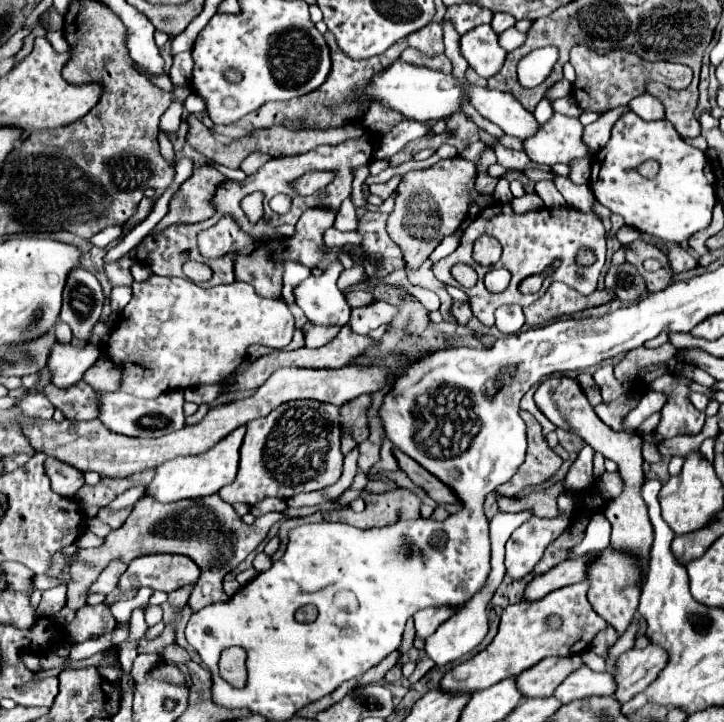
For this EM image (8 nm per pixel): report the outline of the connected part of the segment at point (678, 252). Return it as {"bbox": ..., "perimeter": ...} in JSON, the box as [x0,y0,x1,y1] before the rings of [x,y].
{"bbox":[662,243,698,275],"perimeter":[[[662,243],[662,245],[666,245],[668,251],[670,251],[670,263],[672,263],[672,273],[674,275],[692,271],[692,269],[698,267],[698,261],[690,253],[686,253],[680,245],[676,245],[676,243]]]}

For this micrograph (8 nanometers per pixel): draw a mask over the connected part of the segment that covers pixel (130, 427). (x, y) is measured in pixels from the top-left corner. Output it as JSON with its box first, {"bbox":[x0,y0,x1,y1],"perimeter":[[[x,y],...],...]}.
{"bbox":[94,389,184,437],"perimeter":[[[94,389],[98,395],[98,419],[106,425],[108,431],[120,433],[120,435],[136,435],[136,437],[162,437],[172,431],[182,429],[184,423],[184,397],[180,389],[166,391],[164,395],[148,401],[148,399],[138,399],[128,393],[108,393],[102,389]]]}

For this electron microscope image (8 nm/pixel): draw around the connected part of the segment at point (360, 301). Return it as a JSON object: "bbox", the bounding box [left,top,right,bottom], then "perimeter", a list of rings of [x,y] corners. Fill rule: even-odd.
{"bbox":[346,290,374,308],"perimeter":[[[361,290],[347,293],[346,299],[351,308],[366,306],[374,301],[371,294]]]}

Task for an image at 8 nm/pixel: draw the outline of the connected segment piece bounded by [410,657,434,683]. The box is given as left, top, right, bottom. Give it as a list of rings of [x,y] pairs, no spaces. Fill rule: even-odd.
[[[428,657],[420,659],[420,661],[418,661],[418,665],[416,665],[416,671],[412,673],[412,679],[410,679],[410,681],[412,681],[412,683],[416,683],[416,681],[418,681],[418,679],[422,679],[422,677],[432,669],[432,667],[434,667],[432,659],[428,659]]]

